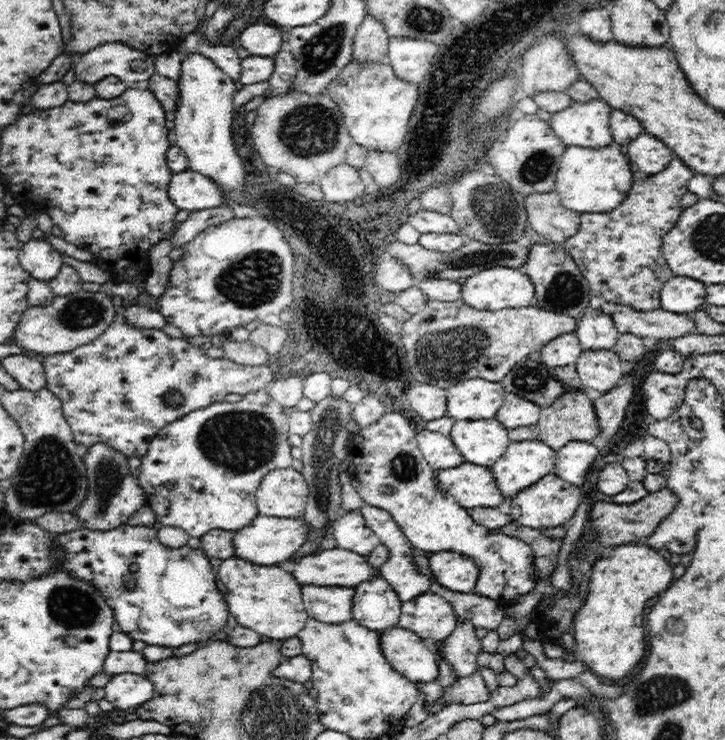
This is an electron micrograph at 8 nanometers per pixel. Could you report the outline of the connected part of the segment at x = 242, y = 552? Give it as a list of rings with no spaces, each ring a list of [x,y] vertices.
[[[257,515],[250,525],[235,531],[233,544],[236,558],[246,559],[258,565],[272,566],[285,565],[306,542],[309,542],[308,525],[302,517],[276,518]]]

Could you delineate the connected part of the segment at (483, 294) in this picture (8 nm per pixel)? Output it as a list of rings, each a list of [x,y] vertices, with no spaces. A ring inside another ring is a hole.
[[[494,266],[480,270],[462,284],[461,299],[476,310],[498,311],[530,306],[535,286],[518,268]]]

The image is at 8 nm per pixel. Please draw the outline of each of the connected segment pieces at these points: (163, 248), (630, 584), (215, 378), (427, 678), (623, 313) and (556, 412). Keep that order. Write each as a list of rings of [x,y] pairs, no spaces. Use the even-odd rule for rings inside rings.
[[[162,238],[152,250],[150,250],[149,273],[145,281],[144,290],[148,295],[159,298],[168,289],[169,272],[174,261],[169,257],[172,251],[172,242],[167,238]]]
[[[640,543],[621,545],[594,563],[588,594],[573,617],[574,651],[593,674],[618,680],[628,676],[646,656],[644,608],[650,598],[672,584],[672,566],[652,547]]]
[[[118,311],[115,314],[114,320],[110,323],[110,326],[92,342],[78,346],[78,348],[70,350],[70,352],[52,354],[52,356],[44,357],[43,367],[45,368],[47,380],[46,387],[61,400],[62,414],[66,417],[70,425],[75,442],[82,444],[82,446],[86,446],[86,448],[92,446],[92,444],[96,444],[96,442],[101,442],[102,444],[111,446],[114,450],[117,450],[126,457],[137,455],[138,458],[142,458],[146,452],[148,452],[151,440],[158,434],[158,430],[166,426],[166,424],[170,424],[170,422],[174,422],[174,420],[186,416],[186,414],[192,412],[192,410],[210,406],[210,404],[214,404],[214,402],[222,402],[226,394],[240,394],[244,396],[245,394],[256,392],[257,390],[264,390],[264,388],[268,386],[268,383],[274,380],[274,375],[268,364],[248,366],[238,364],[224,356],[220,358],[210,358],[206,355],[206,350],[200,347],[200,345],[194,345],[192,342],[189,343],[183,339],[171,338],[166,335],[162,329],[140,328],[128,324],[128,321],[126,321],[124,315],[122,315],[122,311]]]
[[[394,628],[380,631],[380,645],[386,660],[412,682],[432,682],[438,678],[438,661],[434,650],[411,630]]]
[[[608,301],[596,302],[592,306],[596,306],[596,309],[602,309],[604,313],[609,314],[614,319],[614,325],[616,325],[619,333],[632,333],[640,338],[650,338],[652,336],[652,338],[659,340],[680,338],[696,331],[694,320],[688,314],[676,314],[675,312],[668,312],[664,309],[637,311],[632,307]]]
[[[580,390],[564,392],[550,406],[541,408],[540,420],[538,425],[538,440],[545,442],[555,451],[560,450],[570,441],[591,442],[600,433],[594,403],[588,395]]]

